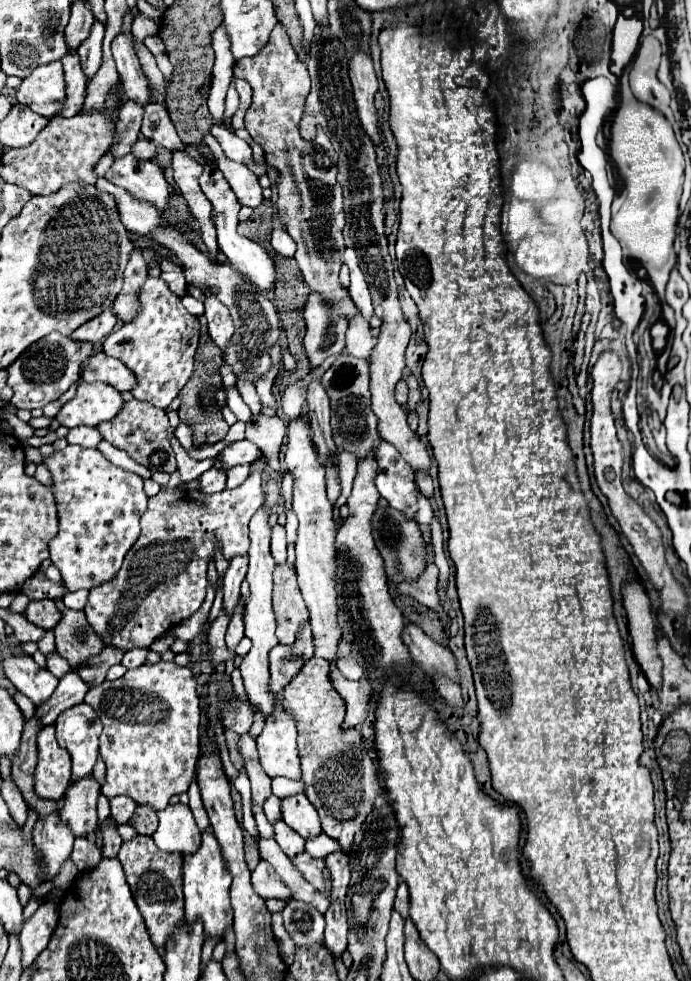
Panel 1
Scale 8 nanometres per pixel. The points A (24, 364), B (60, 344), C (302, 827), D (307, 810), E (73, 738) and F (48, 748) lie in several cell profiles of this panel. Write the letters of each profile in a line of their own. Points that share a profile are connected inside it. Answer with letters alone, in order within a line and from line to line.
A B
C D
E
F

